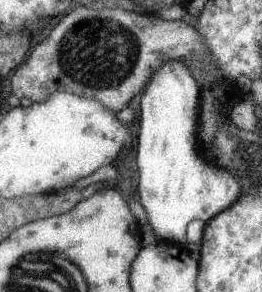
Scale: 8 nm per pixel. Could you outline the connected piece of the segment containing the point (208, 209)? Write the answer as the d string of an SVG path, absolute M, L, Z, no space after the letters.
M166 60L150 74L142 94L135 104L138 104L138 134L136 136L136 168L138 171L138 184L135 193L137 200L145 212L148 224L158 241L180 244L184 247L184 228L189 221L197 218L210 220L212 216L226 210L236 198L240 196L240 186L234 180L234 175L224 168L218 168L206 162L200 156L196 146L196 128L198 125L198 110L200 110L200 85L188 70L186 64L180 60Z

